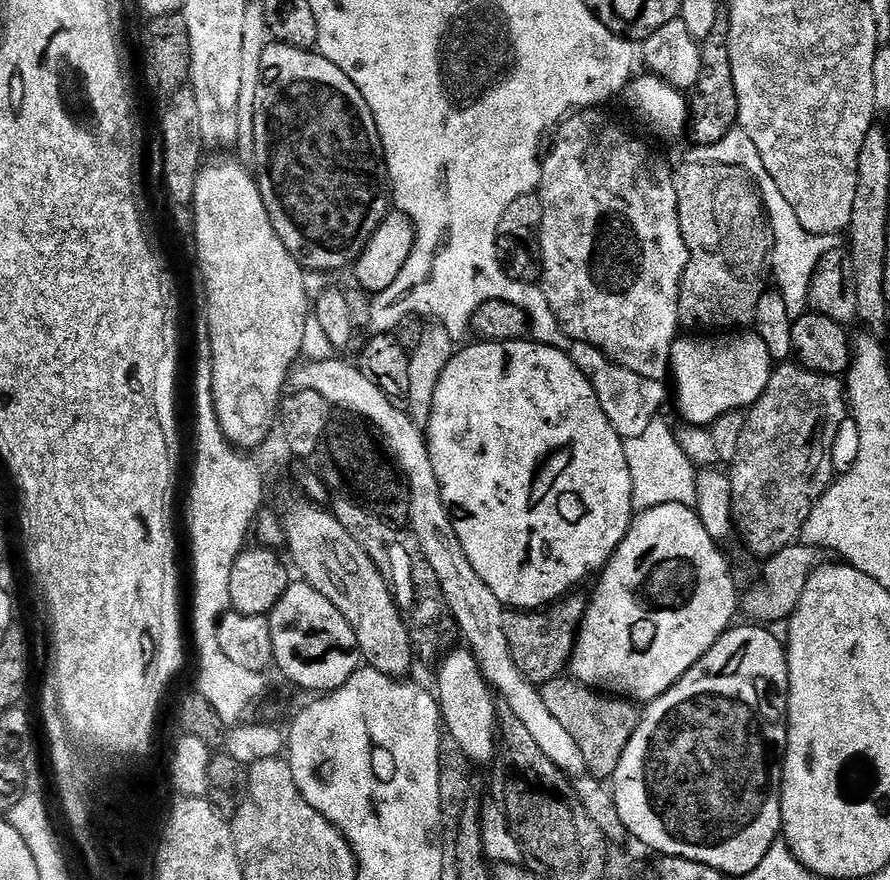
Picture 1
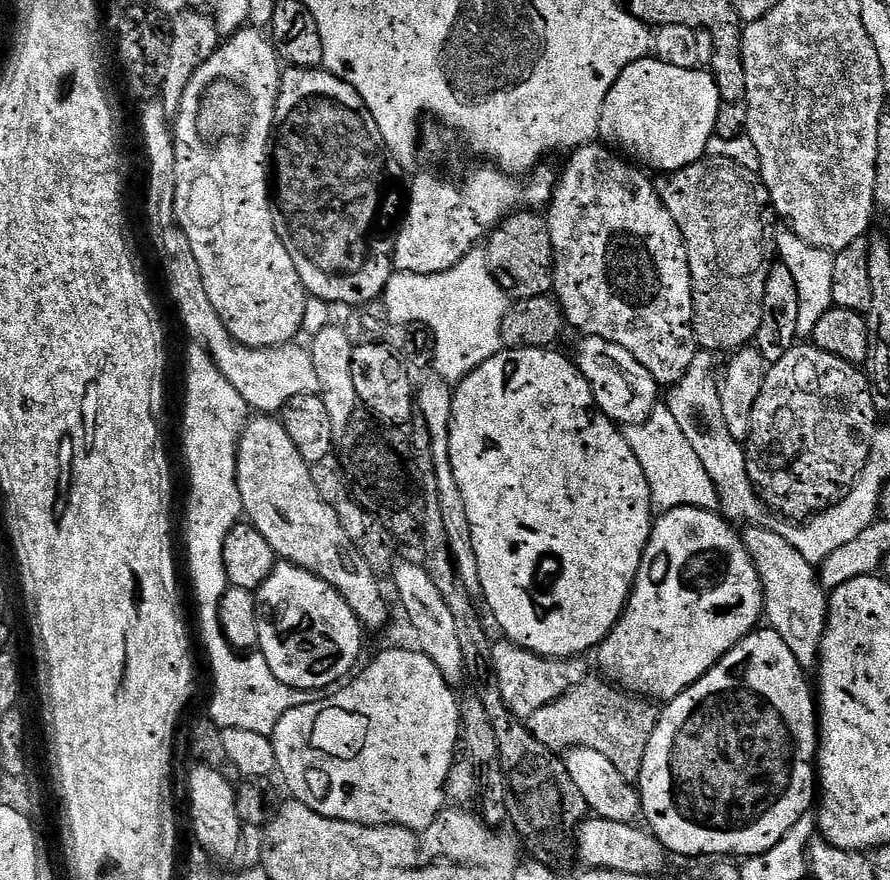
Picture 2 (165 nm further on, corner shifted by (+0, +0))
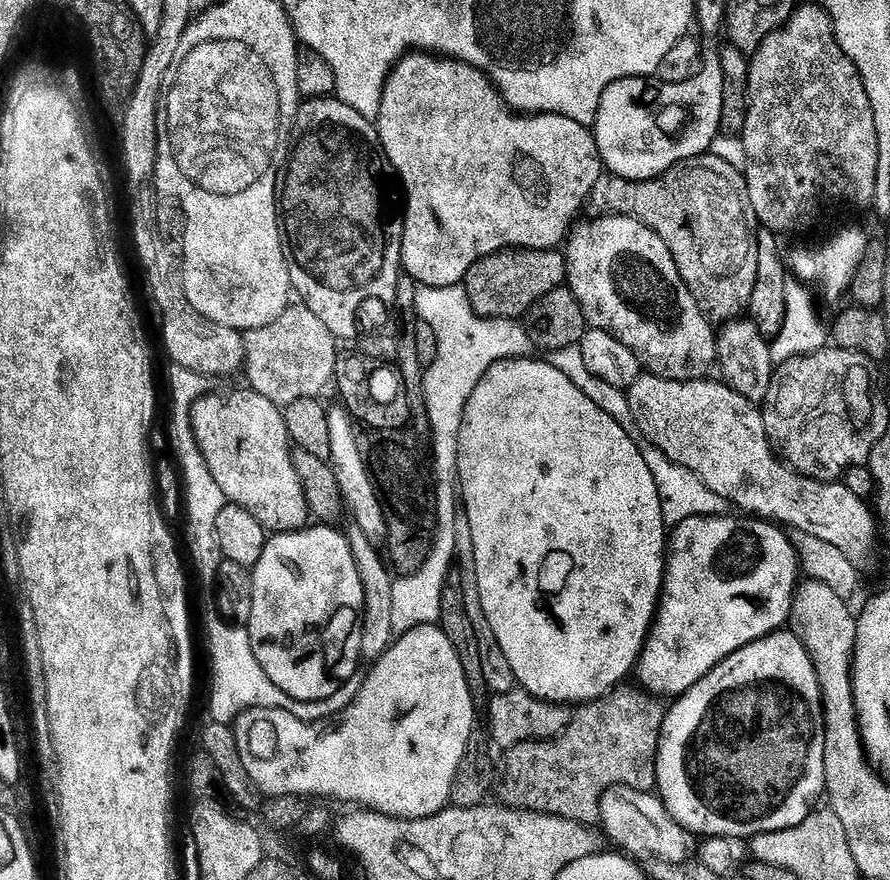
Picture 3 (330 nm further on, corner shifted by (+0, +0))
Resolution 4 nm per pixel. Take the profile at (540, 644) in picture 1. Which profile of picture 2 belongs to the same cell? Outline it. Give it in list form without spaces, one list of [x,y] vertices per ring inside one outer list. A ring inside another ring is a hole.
[[[503,643],[492,648],[492,672],[496,675],[496,688],[500,691],[499,703],[517,718],[534,714],[534,710],[562,698],[562,694],[578,686],[578,682],[589,679],[587,659],[551,660],[549,656],[527,652],[514,643]]]

